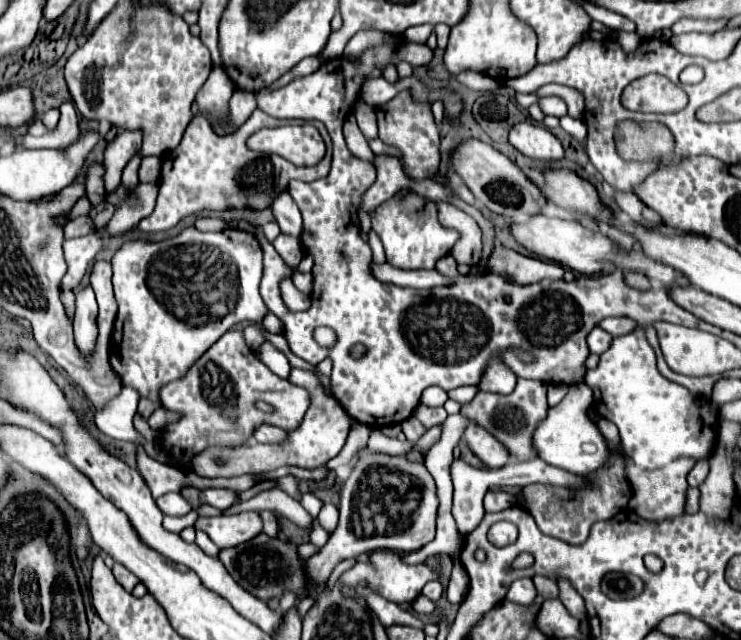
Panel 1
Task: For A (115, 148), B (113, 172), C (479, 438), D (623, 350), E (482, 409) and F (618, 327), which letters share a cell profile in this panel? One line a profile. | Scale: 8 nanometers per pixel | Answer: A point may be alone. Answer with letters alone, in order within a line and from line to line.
A B
C
D
E
F

